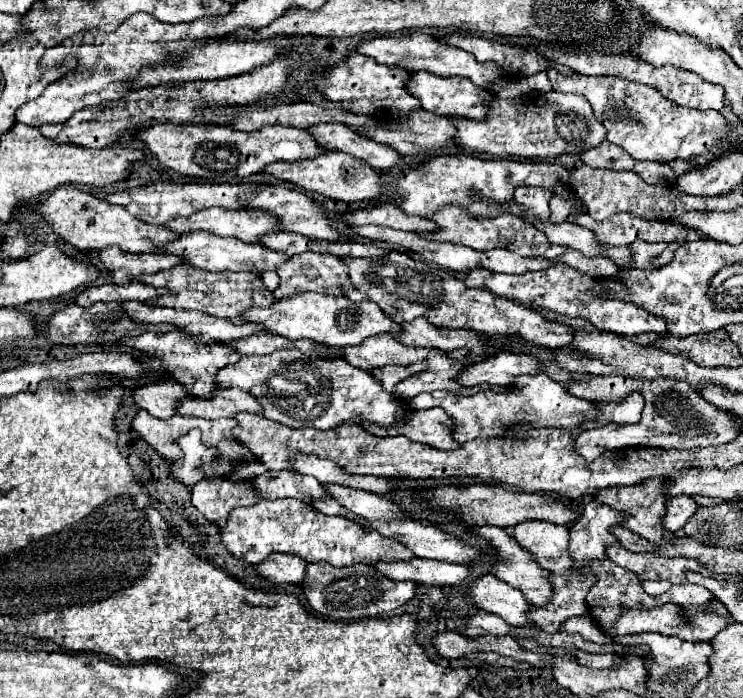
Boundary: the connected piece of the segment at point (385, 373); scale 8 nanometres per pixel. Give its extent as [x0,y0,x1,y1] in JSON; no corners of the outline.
[370,364,422,392]

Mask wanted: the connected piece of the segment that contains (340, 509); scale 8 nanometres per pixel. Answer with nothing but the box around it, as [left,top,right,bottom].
[312,500,346,514]

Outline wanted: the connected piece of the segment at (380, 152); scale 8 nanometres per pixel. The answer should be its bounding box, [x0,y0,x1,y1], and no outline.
[308,124,404,170]

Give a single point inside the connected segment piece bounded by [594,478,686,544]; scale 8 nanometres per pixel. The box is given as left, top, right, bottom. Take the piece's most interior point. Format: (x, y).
(643, 502)

